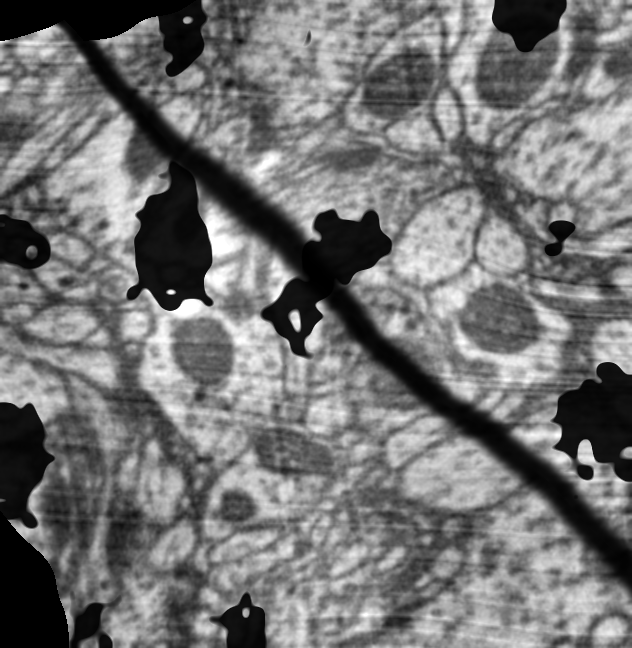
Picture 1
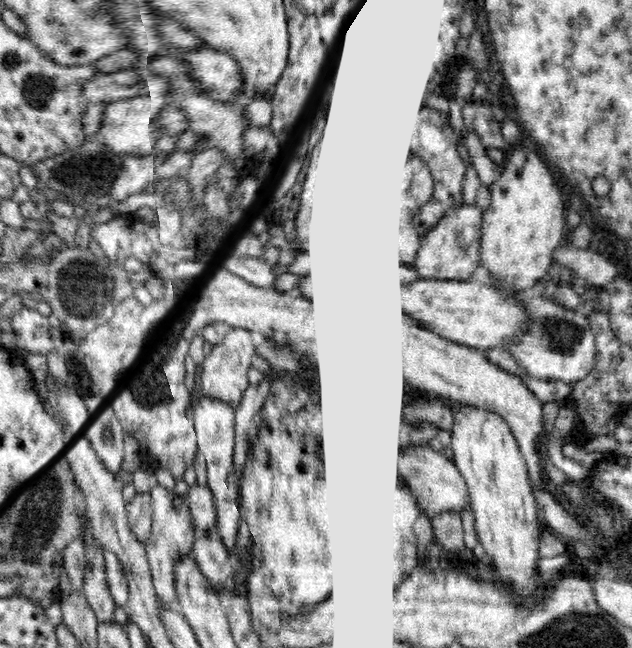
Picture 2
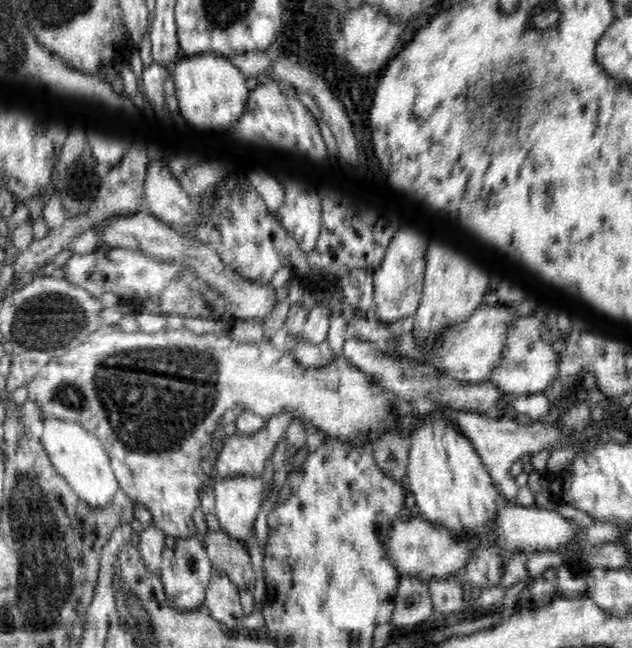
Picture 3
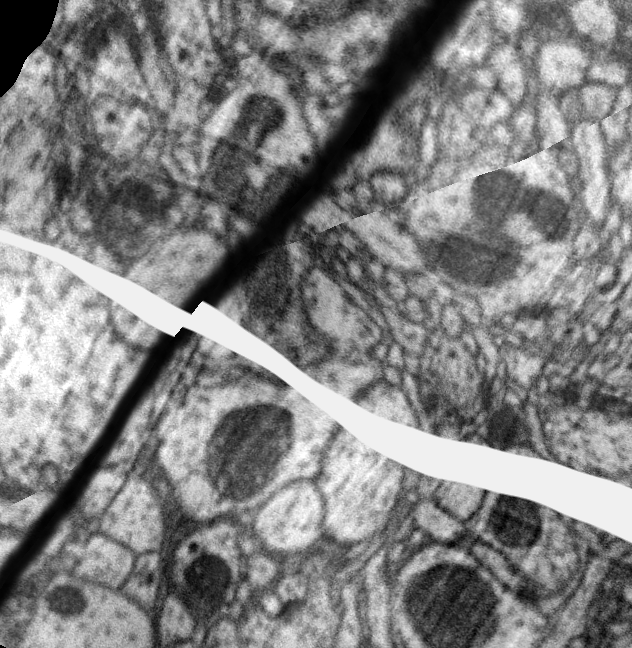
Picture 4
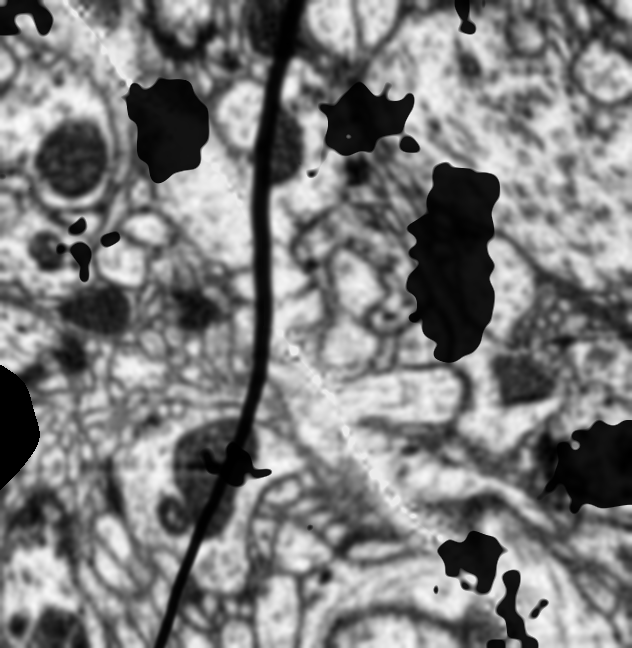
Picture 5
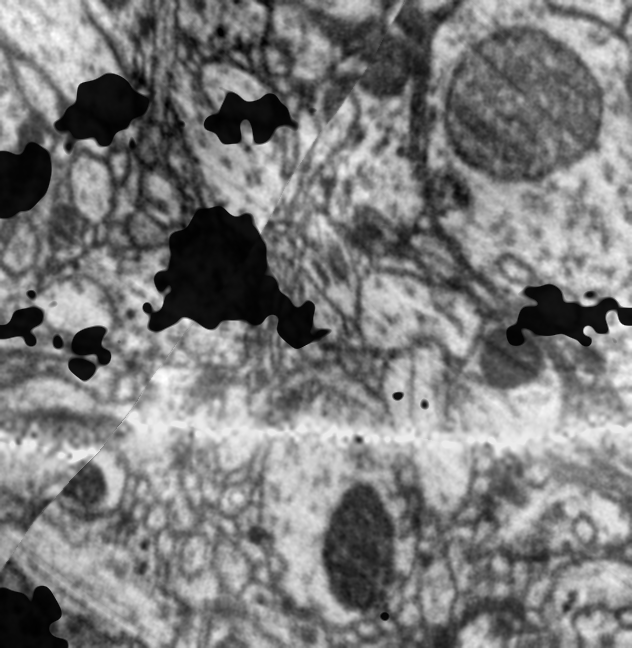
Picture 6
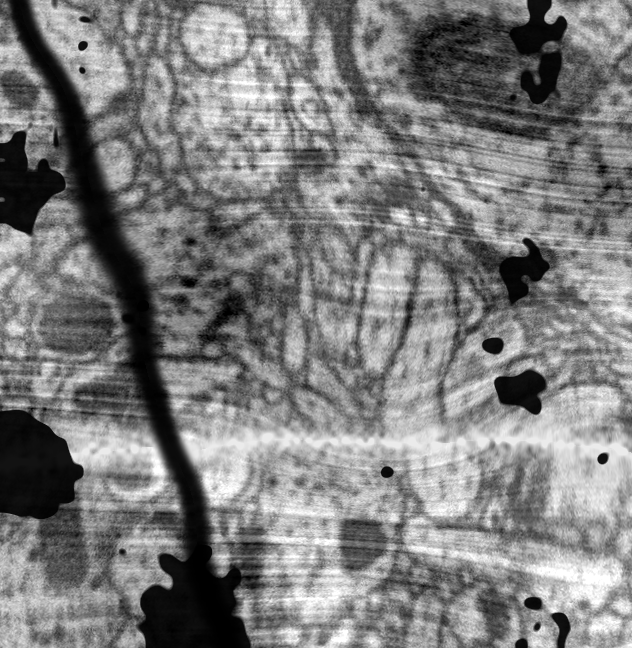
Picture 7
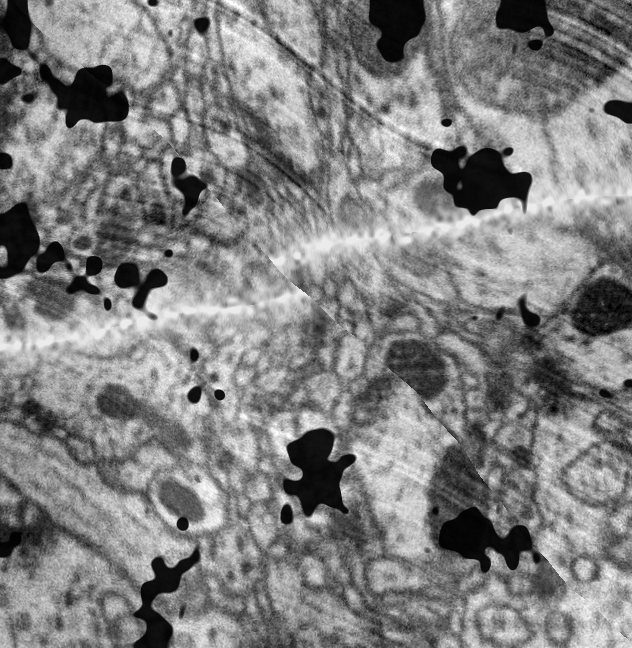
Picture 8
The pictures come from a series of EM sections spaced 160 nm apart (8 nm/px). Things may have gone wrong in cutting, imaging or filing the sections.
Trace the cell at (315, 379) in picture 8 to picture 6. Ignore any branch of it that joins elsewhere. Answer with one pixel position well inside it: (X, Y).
(237, 397)

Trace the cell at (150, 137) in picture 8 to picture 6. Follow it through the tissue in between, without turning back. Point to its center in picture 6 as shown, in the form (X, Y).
(44, 98)

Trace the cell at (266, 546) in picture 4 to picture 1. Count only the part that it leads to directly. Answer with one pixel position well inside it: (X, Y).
(499, 247)

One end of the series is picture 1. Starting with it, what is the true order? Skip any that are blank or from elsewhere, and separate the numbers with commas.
1, 4, 5, 2, 3, 7, 6, 8

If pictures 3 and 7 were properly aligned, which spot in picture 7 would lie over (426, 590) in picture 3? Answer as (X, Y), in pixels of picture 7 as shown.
(413, 587)

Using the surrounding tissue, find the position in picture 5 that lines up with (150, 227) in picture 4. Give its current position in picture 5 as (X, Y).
(547, 312)

